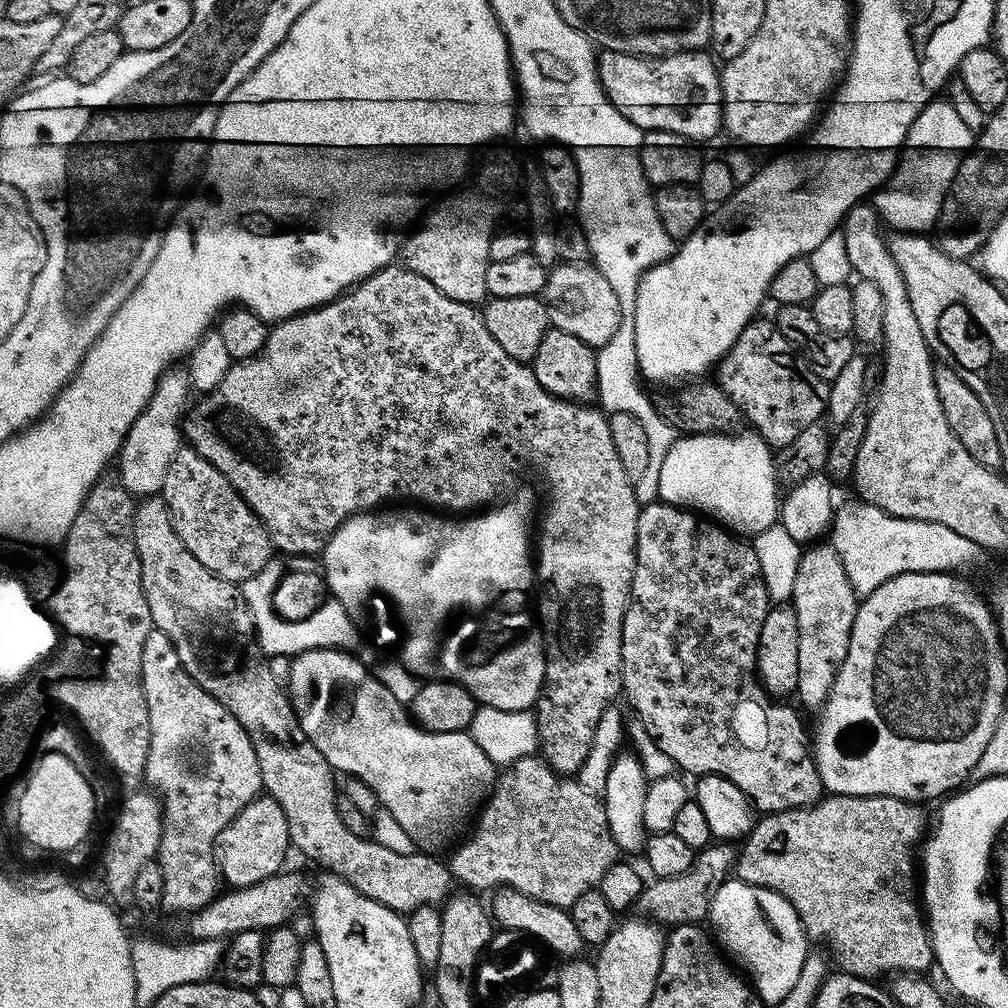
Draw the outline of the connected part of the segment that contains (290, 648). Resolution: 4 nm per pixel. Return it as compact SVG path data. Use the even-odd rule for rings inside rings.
M273 556L258 574L244 580L240 586L255 620L256 638L260 651L270 658L273 658L272 656L292 658L316 648L355 649L355 644L360 640L359 634L356 633L357 625L347 610L335 598L325 600L321 608L314 610L314 614L310 614L310 618L288 620L277 615L273 610L273 594L286 571L286 565L279 558L282 559Z

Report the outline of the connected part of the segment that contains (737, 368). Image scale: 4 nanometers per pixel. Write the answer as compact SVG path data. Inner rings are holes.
M757 318L750 321L746 330L738 334L738 342L730 346L728 353L716 365L714 380L730 398L730 402L738 406L741 417L747 423L749 420L753 424L749 425L756 435L761 436L773 450L794 442L794 438L798 438L798 434L802 434L806 426L817 423L825 415L828 406L829 381L818 378L818 374L810 370L803 356L796 351L793 344L786 342L786 338L782 338L782 330L778 330L778 326L771 319Z

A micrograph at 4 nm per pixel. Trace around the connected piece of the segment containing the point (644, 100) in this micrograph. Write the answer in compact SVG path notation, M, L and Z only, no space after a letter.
M604 50L596 57L596 73L608 101L644 132L666 130L693 142L721 135L724 99L720 68L707 51L631 56Z

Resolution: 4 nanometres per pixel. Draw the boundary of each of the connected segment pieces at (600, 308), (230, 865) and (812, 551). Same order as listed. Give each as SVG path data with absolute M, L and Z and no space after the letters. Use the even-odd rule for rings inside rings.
M592 262L557 264L549 271L542 299L548 308L548 322L551 327L566 330L566 334L574 334L574 338L582 338L582 342L597 350L606 342L610 342L610 338L614 338L621 320L625 319L610 282L602 278L602 274Z
M257 796L221 830L214 851L223 883L233 889L254 886L277 875L285 867L284 855L290 852L286 810L273 796Z
M815 543L801 553L790 604L798 621L796 692L806 707L819 709L828 698L833 678L849 648L850 630L859 608L859 599L850 586L840 555L829 543Z

